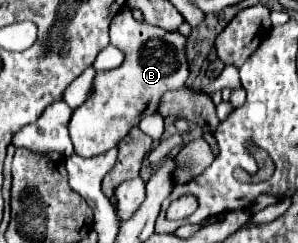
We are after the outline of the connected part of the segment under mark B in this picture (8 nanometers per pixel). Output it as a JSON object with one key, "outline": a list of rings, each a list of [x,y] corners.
{"outline":[[[127,17],[111,21],[111,43],[125,53],[125,61],[111,71],[97,73],[93,91],[69,121],[69,133],[75,153],[95,157],[115,147],[131,127],[139,125],[145,111],[155,113],[167,91],[185,87],[189,77],[189,59],[185,53],[187,37],[177,31],[163,31],[151,25],[127,25]]]}

